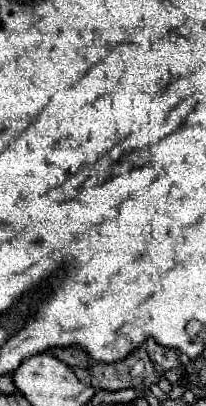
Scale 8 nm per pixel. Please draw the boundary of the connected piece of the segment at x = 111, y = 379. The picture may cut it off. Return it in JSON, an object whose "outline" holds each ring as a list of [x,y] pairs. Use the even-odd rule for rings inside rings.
{"outline":[[[143,348],[133,350],[127,358],[115,364],[101,364],[93,362],[89,366],[91,386],[99,390],[123,390],[123,388],[149,388],[151,384],[159,382],[159,372],[155,364],[149,360]]]}

